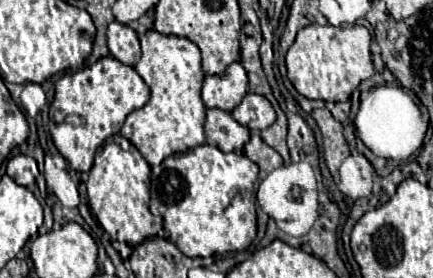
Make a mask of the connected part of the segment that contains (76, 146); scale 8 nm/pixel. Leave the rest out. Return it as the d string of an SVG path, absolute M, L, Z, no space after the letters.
M105 56L79 72L67 72L55 86L55 100L49 112L49 132L53 144L71 164L71 168L89 172L97 148L109 136L119 134L127 114L135 108L141 108L147 100L149 86L143 82L143 78L135 72L133 66L127 66L113 56Z

